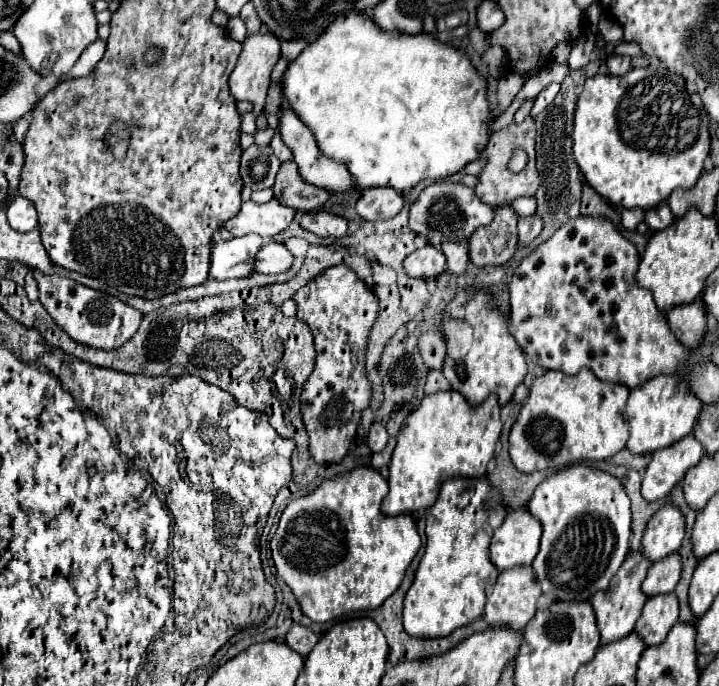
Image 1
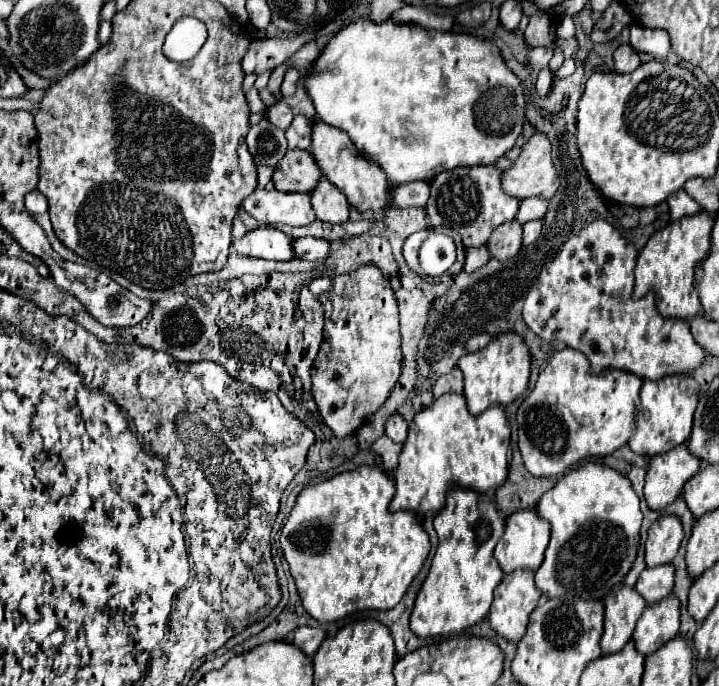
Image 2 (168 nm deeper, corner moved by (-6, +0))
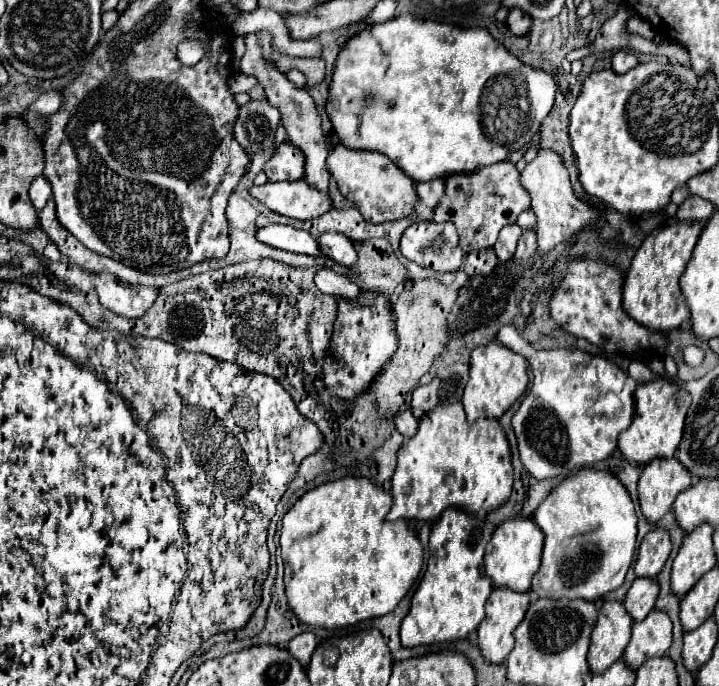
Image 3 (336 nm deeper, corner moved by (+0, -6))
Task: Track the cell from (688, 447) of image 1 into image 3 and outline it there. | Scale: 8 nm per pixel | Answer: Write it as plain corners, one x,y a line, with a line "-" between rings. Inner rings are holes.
676,457
652,459
638,481
638,499
644,517
650,523
660,521
670,511
676,495
686,487
690,487
690,475

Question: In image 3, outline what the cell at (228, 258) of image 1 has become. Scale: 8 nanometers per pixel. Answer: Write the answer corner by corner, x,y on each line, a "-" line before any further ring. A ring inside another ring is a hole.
268,225
256,231
256,239
264,245
270,245
280,251
290,251
290,253
302,253
302,255
312,255
320,257
320,249
316,247
316,237
312,237
306,231
294,229
290,225

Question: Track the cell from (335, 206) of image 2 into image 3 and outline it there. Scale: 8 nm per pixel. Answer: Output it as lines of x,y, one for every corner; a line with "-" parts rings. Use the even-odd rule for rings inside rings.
246,35
246,53
240,61
239,72
244,75
254,75
260,85
264,87
266,91
266,97
268,97
268,103
272,103
272,107
276,107
280,113
282,113
282,123
288,131
288,137
292,141
292,145
296,145
304,157
306,157
306,175
304,175
304,181
312,187
316,187
318,191
322,193
328,193
328,185
330,185
330,173
326,169
326,157
328,157
328,143
326,143
326,135
322,131
322,125
320,125
320,117
316,113
316,107
314,107
314,101
312,97
304,91
304,89
298,89
294,87
284,73
280,73
276,67
270,67
262,55
262,45
258,41
258,35

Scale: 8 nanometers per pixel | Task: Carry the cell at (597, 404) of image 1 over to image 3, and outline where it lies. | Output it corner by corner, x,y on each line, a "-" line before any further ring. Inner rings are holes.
512,325
498,331
496,343
522,355
534,373
532,389
512,417
520,461
536,479
566,477
588,463
604,461
616,449
618,435
634,417
636,381
616,363
578,349
532,349

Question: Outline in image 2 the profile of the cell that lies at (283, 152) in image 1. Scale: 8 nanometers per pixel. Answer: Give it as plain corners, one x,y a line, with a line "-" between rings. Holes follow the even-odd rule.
278,101
274,105
268,105
264,109
264,115
266,115
266,119
270,123
278,125
280,129
286,129
290,125
290,121
292,121
292,109
284,101

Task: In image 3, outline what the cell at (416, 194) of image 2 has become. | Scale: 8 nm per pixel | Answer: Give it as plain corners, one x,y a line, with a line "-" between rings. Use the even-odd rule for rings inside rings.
432,179
426,183
416,183
416,197
418,203
426,207
436,207
438,199
444,195
444,179

